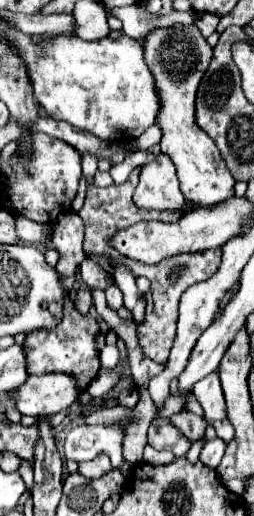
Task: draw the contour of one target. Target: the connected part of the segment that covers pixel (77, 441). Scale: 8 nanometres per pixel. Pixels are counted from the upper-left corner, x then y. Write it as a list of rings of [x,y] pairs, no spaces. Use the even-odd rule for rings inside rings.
[[[96,424],[96,426],[78,426],[72,428],[66,436],[64,454],[67,460],[92,460],[100,452],[108,454],[112,468],[120,470],[124,462],[122,454],[124,430],[120,424]]]

